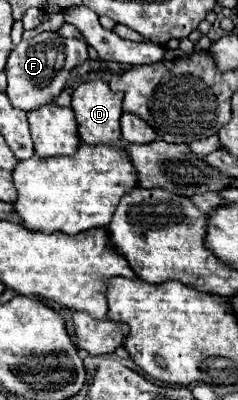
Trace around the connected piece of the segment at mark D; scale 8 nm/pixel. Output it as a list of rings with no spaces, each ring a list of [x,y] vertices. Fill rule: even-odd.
[[[104,81],[82,83],[72,93],[72,109],[78,121],[78,137],[88,145],[98,143],[120,143],[120,117],[122,117],[122,93],[114,93]]]

